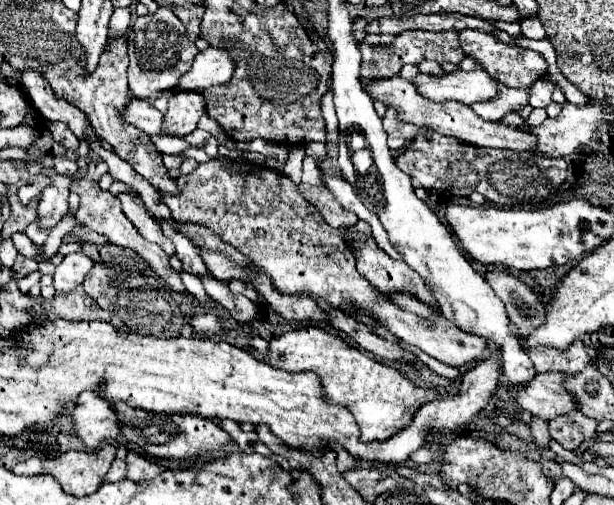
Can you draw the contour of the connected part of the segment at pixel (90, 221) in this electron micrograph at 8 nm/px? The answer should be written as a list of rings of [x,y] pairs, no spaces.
[[[89,170],[89,174],[87,174],[81,182],[75,182],[75,184],[71,186],[71,192],[77,192],[79,198],[81,198],[81,204],[79,204],[77,214],[75,214],[77,222],[85,224],[87,228],[95,230],[97,234],[107,236],[111,244],[117,244],[117,246],[123,246],[123,248],[131,248],[133,252],[137,252],[137,254],[139,254],[139,256],[141,256],[141,258],[143,258],[143,260],[155,270],[157,276],[161,276],[161,278],[167,282],[167,286],[169,286],[171,290],[175,290],[175,292],[185,292],[179,274],[169,266],[169,262],[167,262],[167,254],[161,250],[161,246],[159,246],[159,244],[151,244],[151,242],[147,242],[147,240],[139,234],[139,230],[133,226],[133,222],[123,214],[123,210],[121,210],[121,202],[119,202],[117,196],[113,196],[111,192],[103,192],[103,190],[99,190],[99,186],[93,182],[93,170]]]

